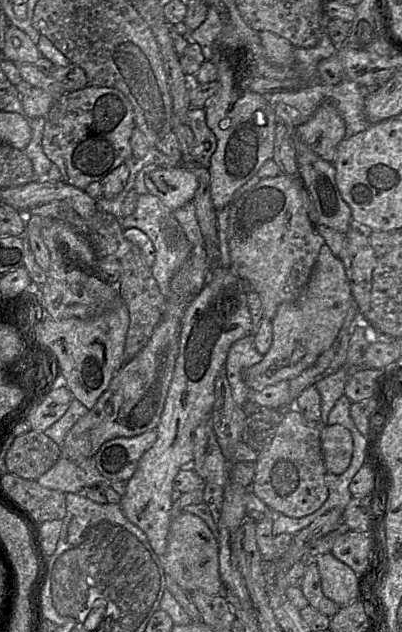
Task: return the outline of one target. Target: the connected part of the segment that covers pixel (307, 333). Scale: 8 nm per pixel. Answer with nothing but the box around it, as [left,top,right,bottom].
[243,245,354,391]

